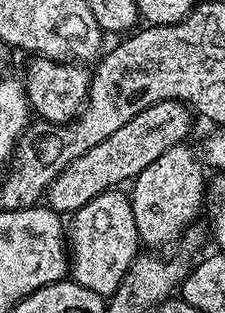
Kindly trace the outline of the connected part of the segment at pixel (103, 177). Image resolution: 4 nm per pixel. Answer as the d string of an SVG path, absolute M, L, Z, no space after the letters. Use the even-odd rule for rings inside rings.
M163 100L130 119L125 126L114 131L109 138L86 151L85 155L72 160L69 167L59 173L58 179L51 184L46 194L49 208L61 215L71 215L98 194L109 192L125 181L133 180L163 152L170 147L183 144L192 129L191 106L182 101Z

